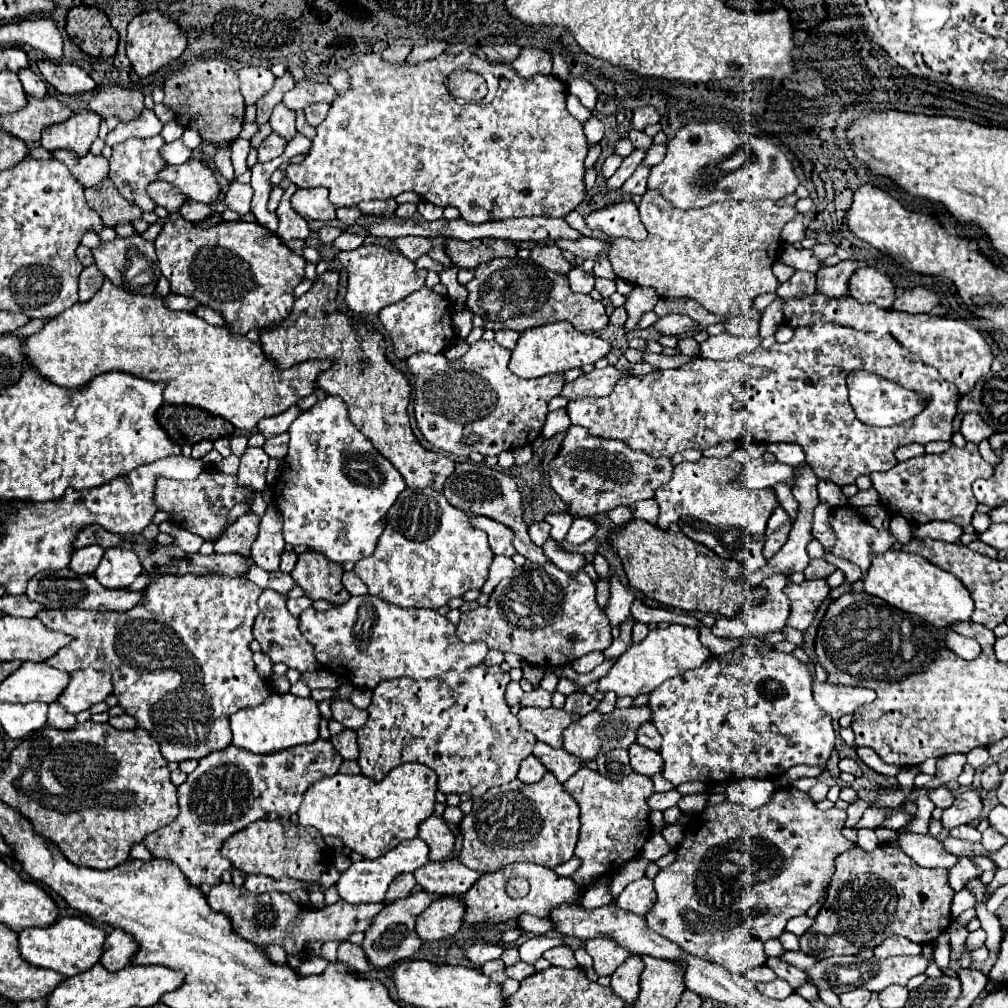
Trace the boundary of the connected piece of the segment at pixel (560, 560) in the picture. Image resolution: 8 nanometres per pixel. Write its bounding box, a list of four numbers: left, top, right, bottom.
[542,541,586,575]

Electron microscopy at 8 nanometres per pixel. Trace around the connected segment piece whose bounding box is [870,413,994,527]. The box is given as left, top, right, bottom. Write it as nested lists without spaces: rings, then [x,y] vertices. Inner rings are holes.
[[[964,413],[962,419],[962,435],[966,441],[976,445],[956,447],[952,445],[948,451],[940,455],[924,453],[916,459],[908,459],[904,463],[898,463],[886,473],[872,473],[870,479],[874,483],[874,489],[880,495],[880,505],[890,515],[902,515],[910,525],[920,525],[928,521],[952,521],[956,525],[968,525],[974,511],[976,511],[976,497],[972,493],[972,483],[976,479],[988,479],[994,473],[994,467],[988,465],[980,453],[978,443],[982,439],[988,439],[994,429],[984,423],[984,419],[976,413]]]

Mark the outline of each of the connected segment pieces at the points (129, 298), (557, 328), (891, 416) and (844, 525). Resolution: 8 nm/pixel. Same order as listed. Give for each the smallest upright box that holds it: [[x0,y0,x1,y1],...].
[[22,279,332,447],[510,321,610,379],[848,371,924,427],[830,507,896,573]]

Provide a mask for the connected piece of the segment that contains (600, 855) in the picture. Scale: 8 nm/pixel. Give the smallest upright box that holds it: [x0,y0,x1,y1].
[564,765,652,889]

